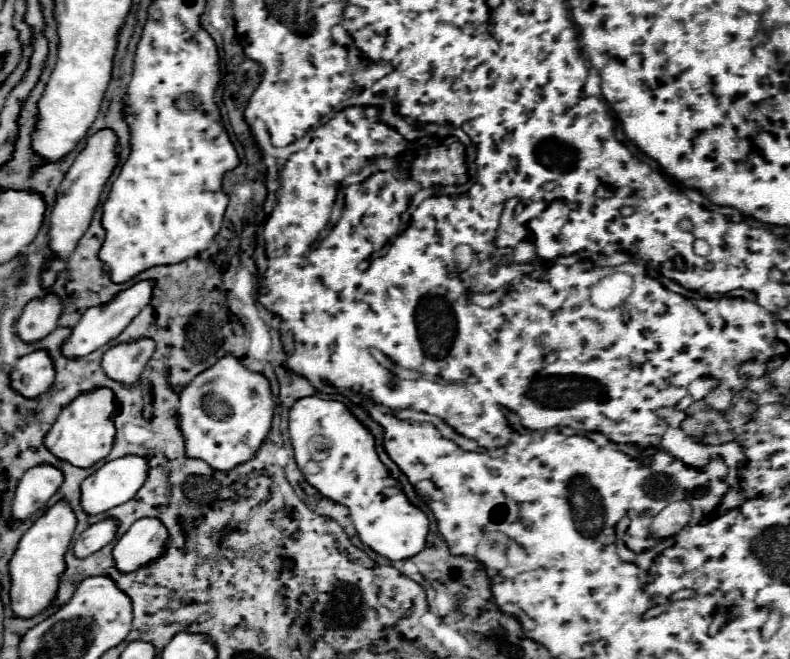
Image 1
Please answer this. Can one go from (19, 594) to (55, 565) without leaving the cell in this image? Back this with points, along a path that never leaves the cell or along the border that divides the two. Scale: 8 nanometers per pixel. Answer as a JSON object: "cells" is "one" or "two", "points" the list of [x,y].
{"cells":"one","points":[[39,584]]}

